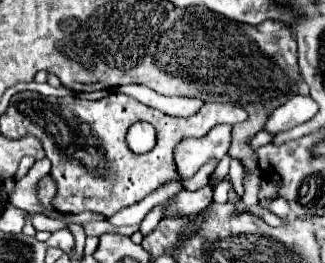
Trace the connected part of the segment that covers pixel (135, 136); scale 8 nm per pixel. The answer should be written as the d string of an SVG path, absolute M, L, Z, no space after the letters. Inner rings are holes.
M136 122L126 134L126 144L134 154L146 154L156 146L156 132L146 122Z

